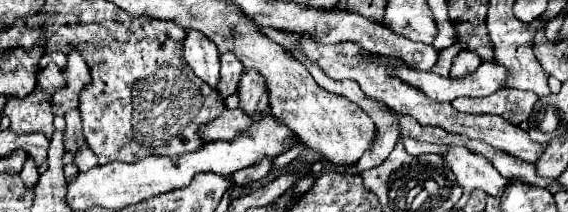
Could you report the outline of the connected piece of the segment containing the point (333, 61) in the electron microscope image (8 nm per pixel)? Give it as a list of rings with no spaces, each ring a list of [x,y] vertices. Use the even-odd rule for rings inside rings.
[[[297,35],[297,37],[299,37],[297,49],[311,63],[317,63],[327,77],[331,77],[335,81],[345,81],[345,79],[357,81],[361,91],[367,97],[385,103],[395,113],[411,115],[421,125],[439,125],[449,133],[461,133],[461,135],[467,135],[469,139],[481,139],[481,141],[489,143],[491,147],[495,147],[503,153],[509,153],[513,157],[519,157],[527,163],[537,163],[537,159],[545,151],[543,143],[531,141],[529,133],[525,129],[521,129],[519,125],[513,127],[511,123],[505,123],[505,119],[501,119],[499,115],[459,113],[457,109],[453,109],[451,103],[433,103],[433,99],[429,99],[423,91],[417,91],[417,87],[407,87],[407,83],[401,83],[401,79],[397,79],[397,75],[391,73],[397,67],[405,67],[405,63],[401,63],[401,59],[387,59],[383,55],[379,57],[379,55],[373,55],[373,53],[369,57],[363,57],[359,43],[341,41],[341,43],[333,43],[333,45],[331,43],[323,45],[323,43],[317,43],[317,39],[313,39],[313,35]]]

